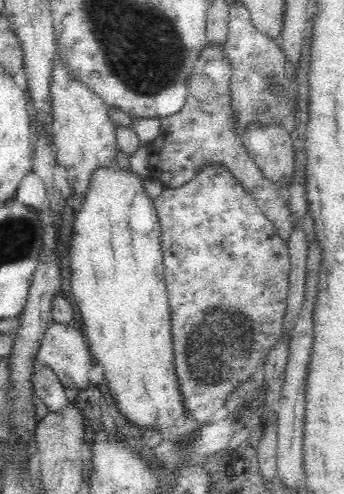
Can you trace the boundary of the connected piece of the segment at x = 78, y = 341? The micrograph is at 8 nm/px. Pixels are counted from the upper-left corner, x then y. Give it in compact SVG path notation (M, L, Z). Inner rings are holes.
M54 323L48 326L45 332L37 362L47 364L58 375L65 387L73 387L79 390L88 388L90 382L89 370L93 367L94 359L85 338L84 331L74 327L71 323Z

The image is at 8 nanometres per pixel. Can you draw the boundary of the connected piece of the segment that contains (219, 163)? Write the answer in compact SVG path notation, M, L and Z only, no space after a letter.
M207 43L187 85L187 103L175 115L159 119L157 137L162 140L154 142L154 156L148 156L150 174L164 186L176 188L200 176L200 172L206 168L225 168L253 197L259 209L264 210L262 202L270 200L270 194L276 192L276 187L264 179L256 161L241 144L241 140L232 134L232 127L229 126L232 115L228 112L231 102L230 74L222 47Z

